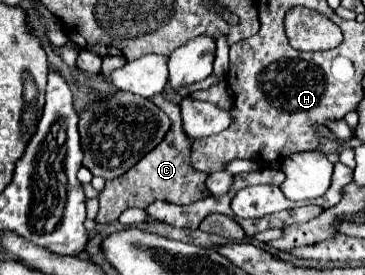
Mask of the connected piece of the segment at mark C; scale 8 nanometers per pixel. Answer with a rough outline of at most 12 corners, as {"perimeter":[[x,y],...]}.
{"perimeter":[[157,103],[173,121],[161,141],[99,193],[97,223],[157,199],[189,205],[209,195],[191,167],[193,141],[179,105]]}

